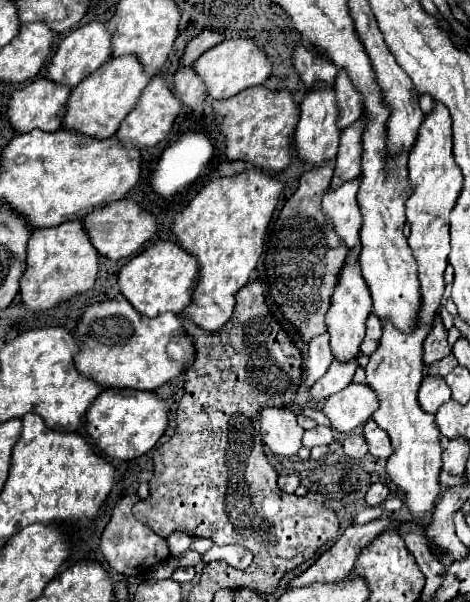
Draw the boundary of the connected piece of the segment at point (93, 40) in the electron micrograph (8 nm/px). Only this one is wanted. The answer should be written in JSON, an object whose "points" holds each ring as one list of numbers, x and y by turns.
{"points":[[91,21,87,25,81,25,77,29,73,29,57,47,55,55,49,61,47,67,47,77,59,85,67,85,67,87,75,87,81,79,85,79,87,75,91,75,95,69,99,69,99,65,103,65,107,59,111,57,111,35,107,31,107,27,99,21]]}

